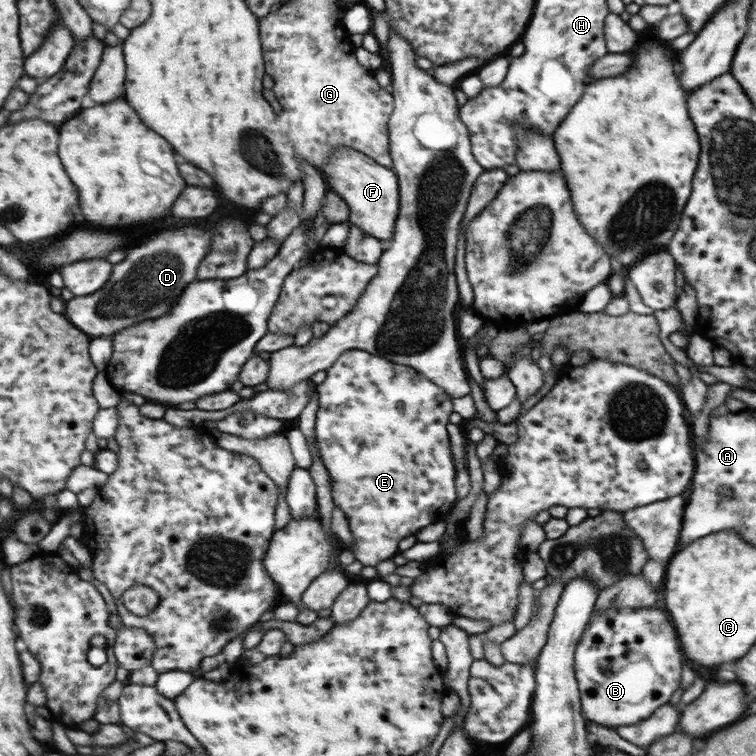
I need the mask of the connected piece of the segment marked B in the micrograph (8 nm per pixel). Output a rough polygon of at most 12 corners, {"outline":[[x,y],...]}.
{"outline":[[666,610],[591,618],[575,654],[590,724],[646,721],[680,686]]}

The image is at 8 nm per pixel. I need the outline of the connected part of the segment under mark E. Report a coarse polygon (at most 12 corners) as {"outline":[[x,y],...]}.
{"outline":[[347,350],[316,454],[376,566],[458,498],[452,398]]}

